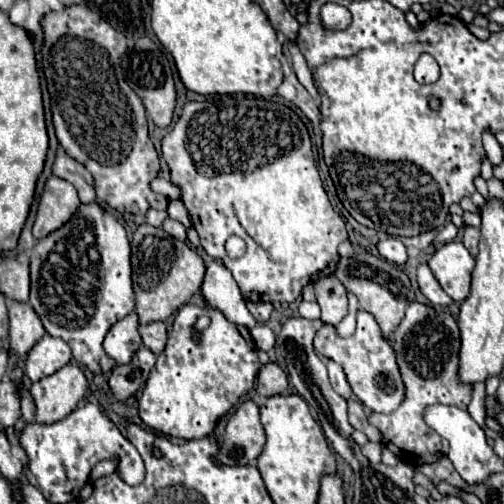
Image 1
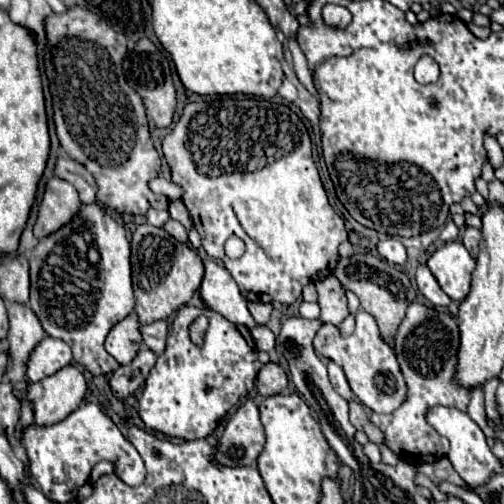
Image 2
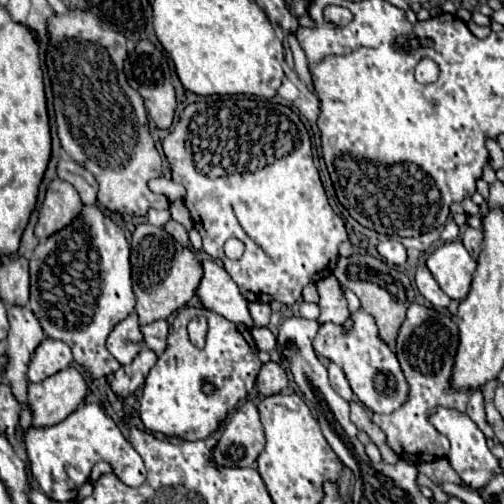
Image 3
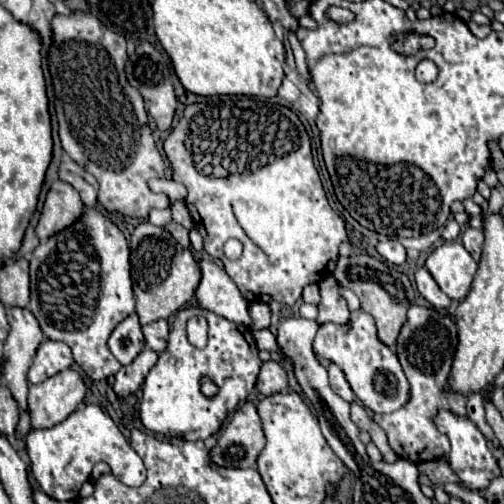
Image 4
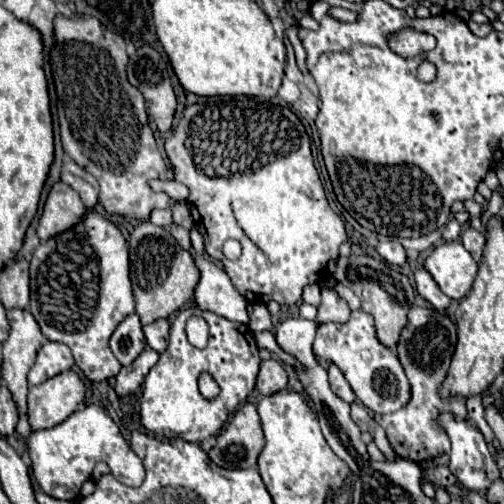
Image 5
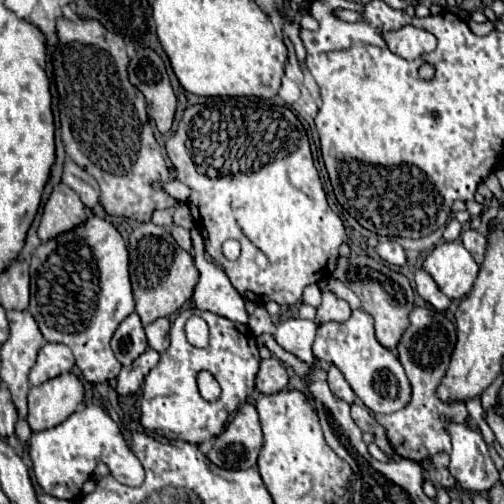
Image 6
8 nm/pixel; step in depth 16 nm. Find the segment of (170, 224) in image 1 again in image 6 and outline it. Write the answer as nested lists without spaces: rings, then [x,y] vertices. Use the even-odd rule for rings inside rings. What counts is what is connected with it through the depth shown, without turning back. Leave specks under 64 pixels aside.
[[[172,226],[170,234],[174,236],[174,240],[178,242],[178,246],[180,246],[182,250],[186,250],[186,252],[190,252],[190,250],[192,250],[192,240],[190,240],[190,230],[186,230],[186,228],[180,228],[180,226]]]

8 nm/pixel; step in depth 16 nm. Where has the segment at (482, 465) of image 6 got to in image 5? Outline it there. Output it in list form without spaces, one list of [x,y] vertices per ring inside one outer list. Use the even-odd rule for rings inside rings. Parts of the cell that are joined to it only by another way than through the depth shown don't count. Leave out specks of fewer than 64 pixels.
[[[442,414],[440,416],[440,422],[442,422],[442,428],[448,432],[450,436],[450,442],[452,442],[452,452],[450,452],[450,472],[456,476],[458,484],[466,490],[474,490],[474,492],[484,492],[484,488],[488,488],[488,484],[492,484],[492,480],[498,480],[500,478],[500,472],[490,456],[490,450],[480,434],[480,430],[470,422],[470,420],[462,420],[462,422],[456,422],[452,416],[448,414]]]

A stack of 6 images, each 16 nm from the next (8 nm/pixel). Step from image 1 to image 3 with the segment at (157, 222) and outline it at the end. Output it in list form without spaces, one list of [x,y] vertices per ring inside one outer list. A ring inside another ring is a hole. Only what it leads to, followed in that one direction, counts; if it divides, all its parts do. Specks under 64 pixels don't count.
[[[150,209],[146,218],[150,224],[163,227],[171,219],[171,214],[168,209],[159,211],[156,209]]]

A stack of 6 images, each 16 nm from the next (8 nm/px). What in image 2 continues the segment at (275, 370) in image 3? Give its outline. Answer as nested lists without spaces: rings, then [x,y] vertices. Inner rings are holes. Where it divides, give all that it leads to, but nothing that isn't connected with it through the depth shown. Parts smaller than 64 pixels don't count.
[[[268,362],[260,368],[258,378],[256,378],[258,394],[274,396],[274,394],[284,392],[286,388],[288,388],[288,376],[276,362]]]

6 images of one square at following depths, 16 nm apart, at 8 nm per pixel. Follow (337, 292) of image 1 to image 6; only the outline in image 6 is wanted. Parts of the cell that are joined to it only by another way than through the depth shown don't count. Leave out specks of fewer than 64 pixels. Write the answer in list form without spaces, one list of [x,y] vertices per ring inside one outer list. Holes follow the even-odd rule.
[[[324,292],[322,294],[322,304],[320,304],[318,312],[316,312],[314,322],[316,324],[324,324],[324,322],[330,322],[330,320],[346,322],[350,318],[350,314],[352,314],[352,310],[350,310],[350,306],[344,300],[336,298],[330,292]]]

